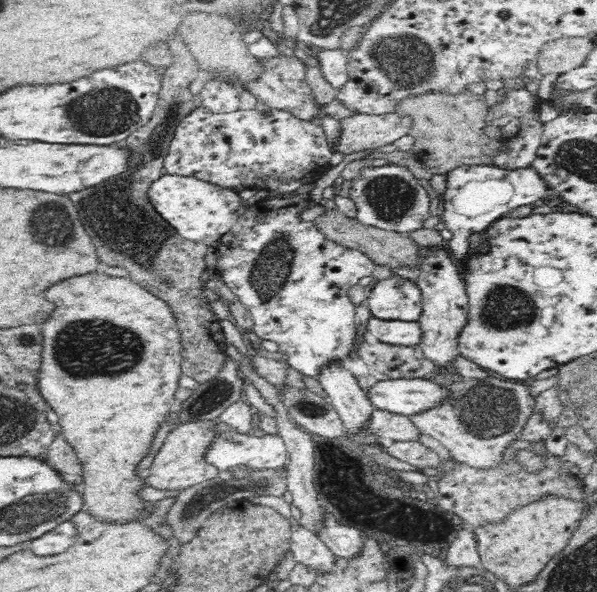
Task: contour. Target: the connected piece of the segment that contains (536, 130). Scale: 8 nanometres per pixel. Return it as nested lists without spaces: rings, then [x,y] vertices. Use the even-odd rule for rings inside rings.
[[[526,88],[500,90],[505,94],[503,103],[487,109],[486,125],[501,127],[503,133],[500,139],[504,150],[493,158],[493,164],[502,169],[515,170],[531,166],[537,158],[537,151],[542,146],[543,124],[539,120],[540,99],[536,99]]]

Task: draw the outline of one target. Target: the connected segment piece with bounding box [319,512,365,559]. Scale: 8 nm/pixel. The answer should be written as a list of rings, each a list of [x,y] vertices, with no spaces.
[[[326,512],[325,526],[319,537],[328,548],[337,556],[344,559],[351,559],[358,556],[365,547],[362,542],[362,534],[356,528],[344,526],[334,518],[328,517]]]

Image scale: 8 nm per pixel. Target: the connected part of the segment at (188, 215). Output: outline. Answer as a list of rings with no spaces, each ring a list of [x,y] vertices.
[[[165,174],[149,186],[149,199],[154,208],[186,240],[208,247],[226,234],[238,220],[238,209],[243,206],[239,194],[228,188],[210,184],[192,176]]]

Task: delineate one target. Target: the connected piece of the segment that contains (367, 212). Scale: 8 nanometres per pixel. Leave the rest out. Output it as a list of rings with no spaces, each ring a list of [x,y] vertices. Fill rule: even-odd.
[[[386,164],[381,167],[364,168],[360,176],[351,181],[350,186],[349,198],[357,206],[356,218],[368,227],[409,236],[411,232],[422,229],[422,222],[430,216],[430,194],[405,166]]]

